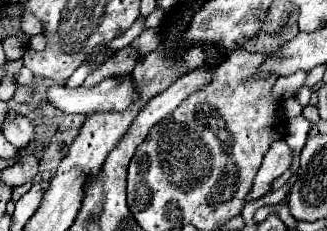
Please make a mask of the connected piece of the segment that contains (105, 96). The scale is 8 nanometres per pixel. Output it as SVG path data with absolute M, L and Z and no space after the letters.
M127 75L123 79L109 77L93 89L51 87L47 95L49 95L49 103L59 111L89 115L95 111L113 111L113 109L123 111L133 103L137 91L131 85L131 77Z

